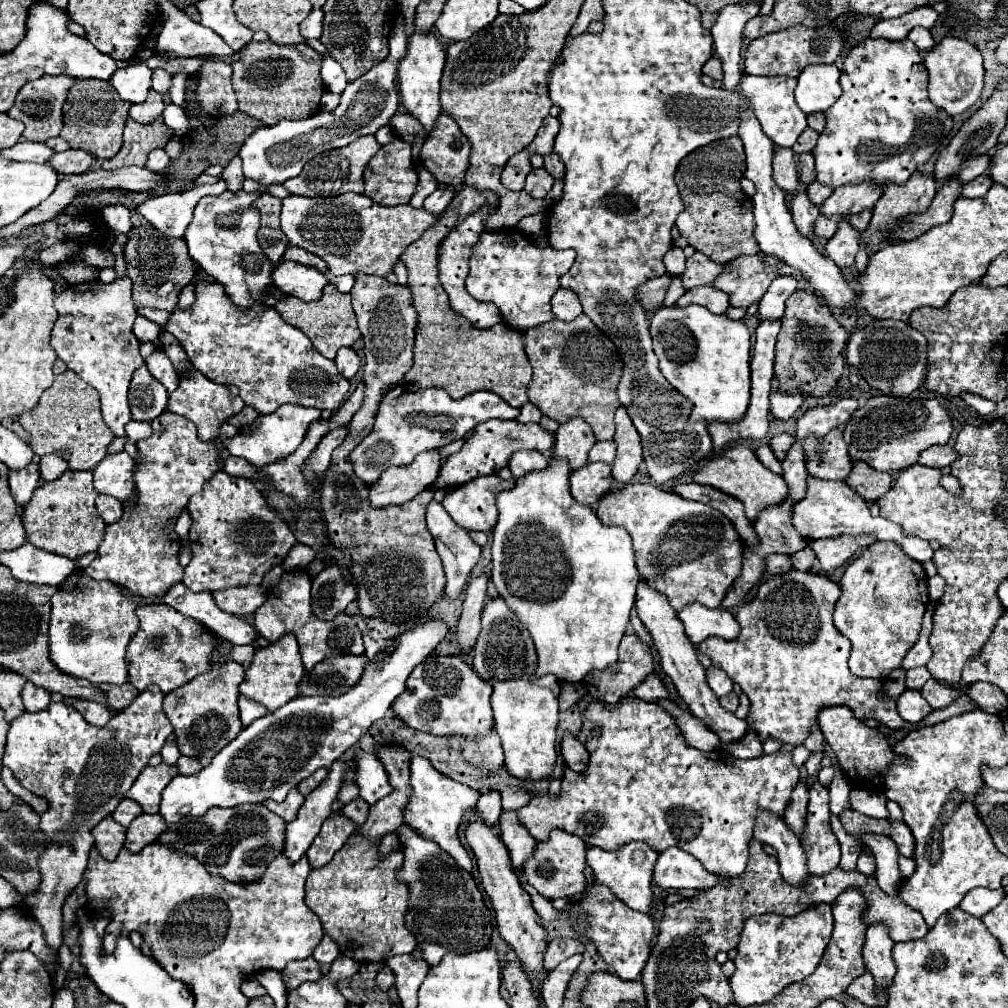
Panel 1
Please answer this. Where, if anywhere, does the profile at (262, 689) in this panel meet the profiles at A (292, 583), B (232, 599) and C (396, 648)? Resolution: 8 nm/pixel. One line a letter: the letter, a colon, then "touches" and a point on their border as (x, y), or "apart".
A: touches (297, 644)
B: apart
C: touches (283, 704)

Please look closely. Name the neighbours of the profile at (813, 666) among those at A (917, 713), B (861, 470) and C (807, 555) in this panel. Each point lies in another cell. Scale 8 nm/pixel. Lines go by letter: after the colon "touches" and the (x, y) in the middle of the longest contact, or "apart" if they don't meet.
A: touches (899, 713)
B: apart
C: touches (804, 570)

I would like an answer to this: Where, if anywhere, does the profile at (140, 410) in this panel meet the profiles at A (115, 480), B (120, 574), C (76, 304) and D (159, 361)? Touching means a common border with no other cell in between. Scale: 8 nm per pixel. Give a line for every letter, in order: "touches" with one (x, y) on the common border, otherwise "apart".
A: apart
B: touches (157, 416)
C: touches (128, 390)
D: touches (150, 372)

